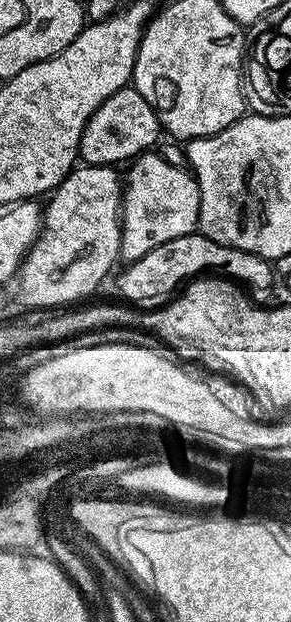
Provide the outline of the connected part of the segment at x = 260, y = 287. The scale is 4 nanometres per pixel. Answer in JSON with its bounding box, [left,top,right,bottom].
[119,231,275,307]

